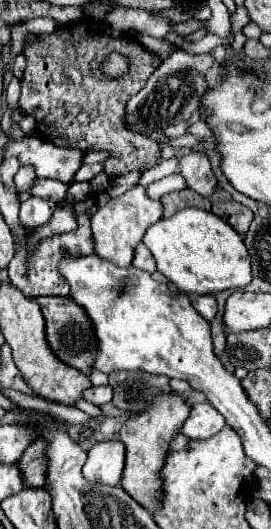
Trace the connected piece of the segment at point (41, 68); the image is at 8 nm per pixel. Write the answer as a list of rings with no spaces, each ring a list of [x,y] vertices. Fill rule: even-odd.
[[[82,18],[58,26],[52,34],[38,34],[36,42],[24,48],[26,72],[20,80],[20,108],[36,118],[36,130],[44,140],[56,146],[80,150],[108,150],[112,156],[104,162],[110,178],[128,172],[144,172],[160,162],[160,144],[124,128],[126,102],[146,86],[150,74],[162,64],[162,58],[148,52],[128,32],[114,30],[104,20]],[[110,54],[128,58],[128,72],[122,78],[102,78],[102,60]]]

